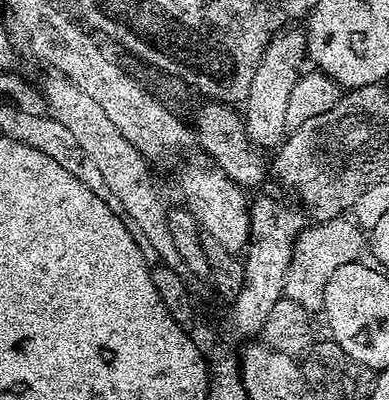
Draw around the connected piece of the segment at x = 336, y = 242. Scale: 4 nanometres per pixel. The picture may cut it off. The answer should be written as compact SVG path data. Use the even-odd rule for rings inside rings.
M337 219L313 224L305 228L297 237L292 250L291 276L284 283L284 296L294 299L303 309L320 311L324 307L326 283L338 267L351 261L361 260L360 248L365 248L366 237L359 225L348 219ZM364 236L364 237L363 237ZM316 273L316 277L314 276Z

